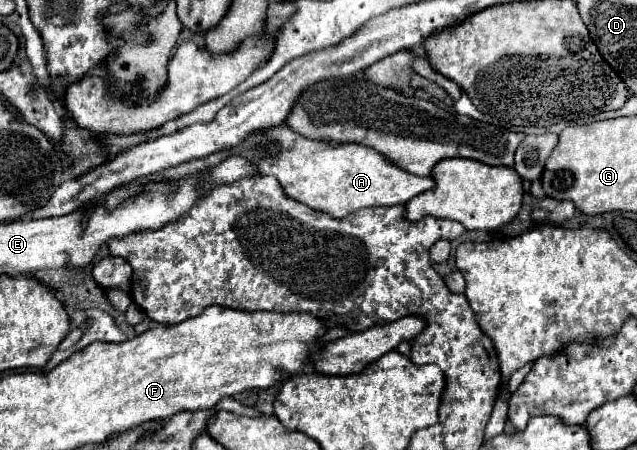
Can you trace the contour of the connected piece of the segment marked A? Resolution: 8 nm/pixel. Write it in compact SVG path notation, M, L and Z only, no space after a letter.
M275 126L273 130L257 132L249 136L243 144L237 148L229 148L223 152L215 152L207 158L194 159L183 164L166 168L157 174L151 174L139 178L137 182L131 182L123 188L115 188L111 194L107 194L107 208L113 210L119 202L123 202L127 196L139 192L143 184L160 182L171 178L181 178L187 174L193 174L205 166L215 166L227 154L243 154L251 162L259 166L259 172L263 176L275 176L285 194L313 210L321 210L329 214L331 218L343 218L355 210L371 208L371 206L395 206L395 204L407 204L413 196L429 190L435 186L435 180L431 176L421 178L415 176L391 160L383 158L377 150L363 146L363 144L333 144L325 146L323 142L315 142L311 138L299 136L289 126Z

